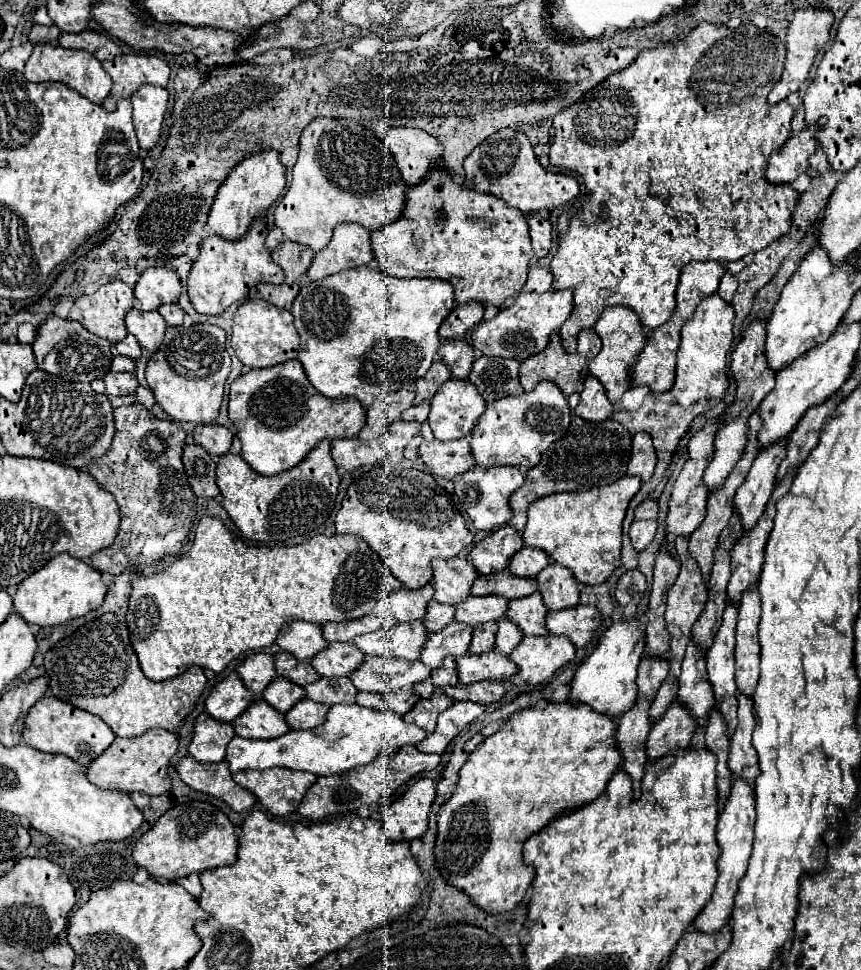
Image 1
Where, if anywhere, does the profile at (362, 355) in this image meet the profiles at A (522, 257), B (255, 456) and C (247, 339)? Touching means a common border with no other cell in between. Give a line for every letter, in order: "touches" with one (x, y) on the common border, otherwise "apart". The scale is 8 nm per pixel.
A: touches (420, 277)
B: touches (318, 390)
C: touches (296, 331)

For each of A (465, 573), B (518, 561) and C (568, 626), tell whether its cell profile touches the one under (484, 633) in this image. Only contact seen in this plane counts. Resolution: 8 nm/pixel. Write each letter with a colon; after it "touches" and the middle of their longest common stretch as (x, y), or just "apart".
A: apart
B: apart
C: apart

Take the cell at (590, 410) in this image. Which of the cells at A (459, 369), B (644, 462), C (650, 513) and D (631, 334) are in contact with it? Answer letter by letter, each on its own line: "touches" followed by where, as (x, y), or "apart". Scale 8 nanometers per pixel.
A: apart
B: apart
C: apart
D: touches (602, 387)

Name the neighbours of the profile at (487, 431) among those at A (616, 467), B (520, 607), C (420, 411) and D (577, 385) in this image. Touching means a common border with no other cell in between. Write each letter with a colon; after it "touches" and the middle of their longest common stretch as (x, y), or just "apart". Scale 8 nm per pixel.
A: touches (552, 444)
B: apart
C: apart
D: touches (551, 382)

